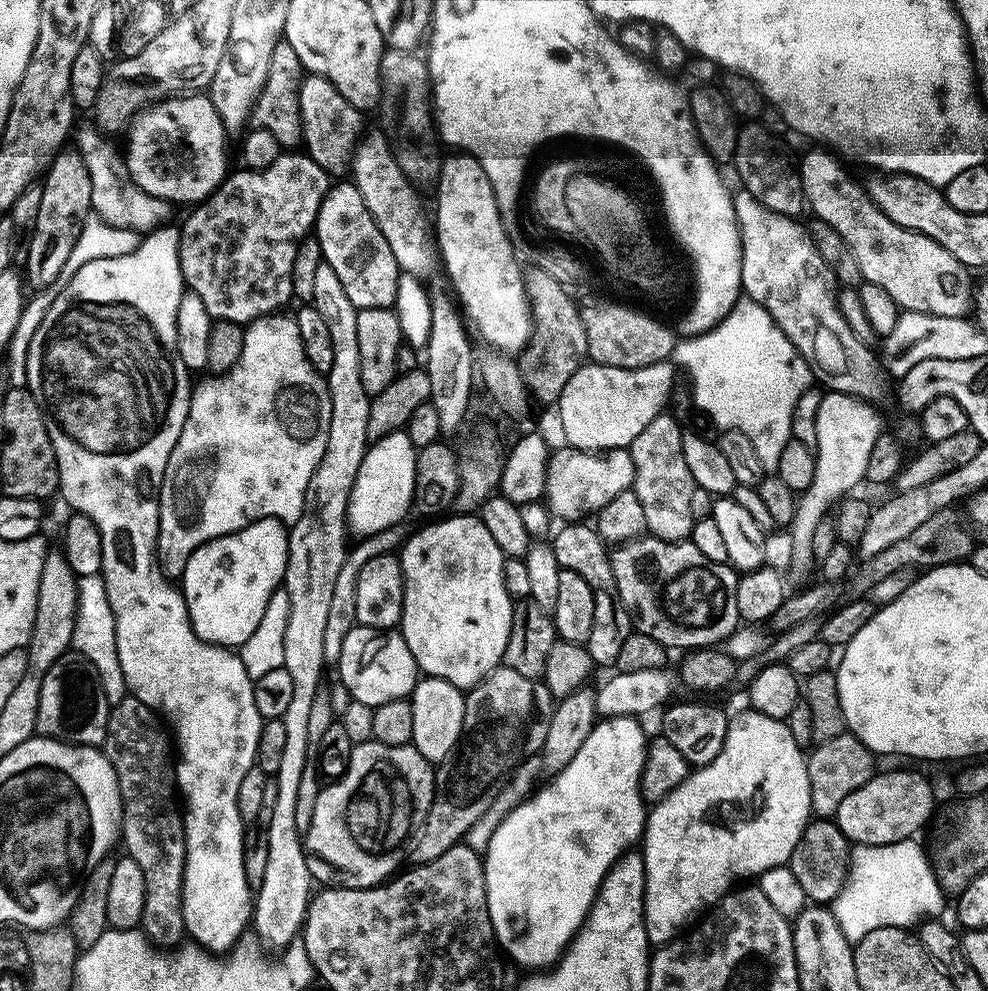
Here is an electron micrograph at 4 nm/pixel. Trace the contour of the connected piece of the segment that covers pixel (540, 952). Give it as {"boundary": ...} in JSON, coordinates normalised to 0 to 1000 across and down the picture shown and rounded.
{"boundary":[[[644,725],[608,726],[589,747],[589,757],[585,757],[585,761],[581,761],[579,768],[564,783],[558,784],[554,788],[555,792],[543,804],[539,802],[537,805],[531,806],[514,820],[514,823],[500,838],[500,842],[495,848],[494,857],[489,861],[488,867],[492,902],[494,903],[494,921],[496,922],[500,948],[509,960],[511,957],[526,973],[543,973],[546,969],[557,968],[559,964],[562,966],[578,950],[583,937],[587,935],[591,925],[594,924],[600,908],[603,907],[603,899],[611,889],[611,884],[616,876],[623,871],[626,861],[633,855],[631,852],[635,848],[647,849],[652,843],[654,808],[648,801],[648,778],[652,773],[654,742],[652,743],[651,737],[648,736],[647,729],[649,728]]]}

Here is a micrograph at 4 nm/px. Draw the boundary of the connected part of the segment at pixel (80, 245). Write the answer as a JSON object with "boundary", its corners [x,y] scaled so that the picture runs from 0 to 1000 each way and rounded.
{"boundary":[[[93,220],[88,223],[82,235],[75,244],[74,252],[71,254],[67,266],[63,268],[63,272],[58,276],[56,288],[52,288],[37,294],[31,302],[25,306],[24,315],[18,321],[16,333],[12,337],[12,344],[9,346],[6,361],[8,367],[12,370],[12,384],[16,390],[27,388],[28,385],[28,350],[34,341],[34,333],[38,333],[38,329],[43,325],[43,321],[47,321],[47,313],[51,313],[51,309],[55,305],[55,301],[59,301],[61,292],[65,291],[75,281],[75,276],[79,276],[79,272],[83,272],[83,268],[87,268],[87,264],[99,264],[99,260],[123,260],[123,256],[132,256],[136,252],[140,252],[143,235],[134,234],[131,230],[119,230],[111,228],[105,222]]]}

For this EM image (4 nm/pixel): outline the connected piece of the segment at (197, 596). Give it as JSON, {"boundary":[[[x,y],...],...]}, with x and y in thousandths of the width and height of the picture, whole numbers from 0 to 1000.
{"boundary":[[[256,525],[248,533],[200,551],[184,578],[184,596],[194,635],[201,646],[242,652],[261,636],[273,603],[284,592],[291,570],[293,534],[282,525]]]}

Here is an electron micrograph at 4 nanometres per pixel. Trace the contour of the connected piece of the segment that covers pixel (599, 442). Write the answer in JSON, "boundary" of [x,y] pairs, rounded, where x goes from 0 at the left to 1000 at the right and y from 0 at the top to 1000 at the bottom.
{"boundary":[[[676,363],[648,371],[614,370],[602,365],[588,368],[563,407],[572,447],[591,455],[637,451],[675,411],[683,380],[683,368]]]}

